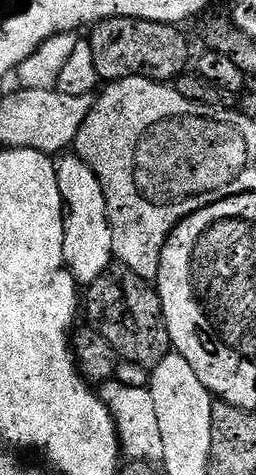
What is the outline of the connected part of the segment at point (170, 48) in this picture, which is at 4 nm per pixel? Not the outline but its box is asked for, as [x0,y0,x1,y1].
[87,19,189,81]

